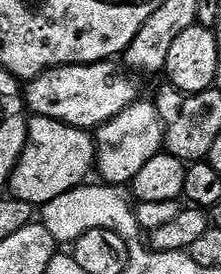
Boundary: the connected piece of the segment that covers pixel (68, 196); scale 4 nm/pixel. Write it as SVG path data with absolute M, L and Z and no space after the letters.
M114 184L91 185L78 186L76 190L65 192L65 196L57 196L57 200L49 200L49 204L41 207L41 225L51 233L56 243L78 243L85 232L94 230L112 230L114 234L130 235L130 230L135 226L135 210L131 207L133 198L128 187Z

